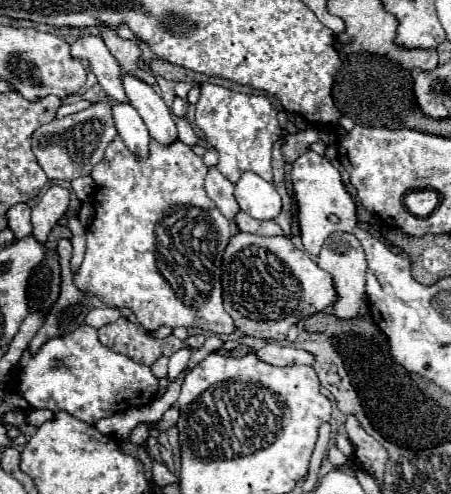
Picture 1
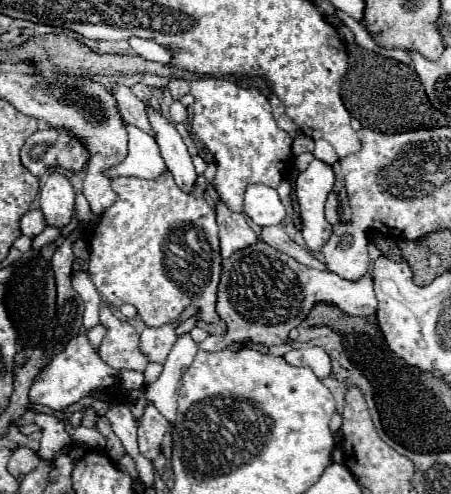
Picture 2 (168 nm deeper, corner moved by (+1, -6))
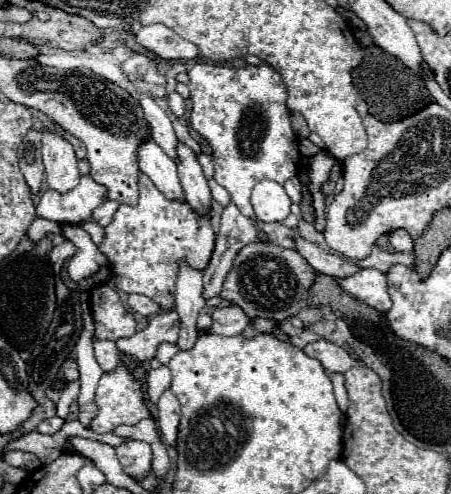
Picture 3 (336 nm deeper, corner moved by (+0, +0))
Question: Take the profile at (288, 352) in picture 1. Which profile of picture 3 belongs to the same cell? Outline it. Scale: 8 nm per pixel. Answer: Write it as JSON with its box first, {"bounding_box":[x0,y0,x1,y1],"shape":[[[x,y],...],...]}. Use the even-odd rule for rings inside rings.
{"bounding_box":[303,341,363,373],"shape":[[[329,341],[309,343],[303,351],[309,357],[319,359],[327,373],[345,373],[347,369],[351,369],[355,365],[363,365],[359,359],[351,357],[343,347],[337,347],[335,343],[329,343]]]}

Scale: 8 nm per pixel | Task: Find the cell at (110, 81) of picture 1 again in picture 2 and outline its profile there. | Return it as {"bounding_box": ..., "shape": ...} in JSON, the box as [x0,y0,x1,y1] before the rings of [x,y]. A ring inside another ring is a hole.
{"bounding_box":[110,83,152,135],"shape":[[[114,83],[110,91],[118,103],[118,111],[120,111],[122,119],[152,135],[152,129],[150,129],[150,123],[148,123],[148,117],[144,111],[144,101],[140,101],[126,85],[120,85],[120,83]]]}

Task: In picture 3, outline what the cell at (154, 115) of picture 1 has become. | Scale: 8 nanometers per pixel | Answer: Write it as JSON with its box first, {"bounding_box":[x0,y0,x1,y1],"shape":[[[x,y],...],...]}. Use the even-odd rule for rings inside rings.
{"bounding_box":[177,143,213,217],"shape":[[[179,143],[177,145],[177,155],[179,155],[179,179],[183,183],[185,189],[185,199],[187,203],[201,215],[201,217],[209,217],[211,213],[211,205],[213,205],[213,197],[211,197],[211,189],[207,185],[207,179],[201,171],[201,165],[197,163],[195,153]]]}

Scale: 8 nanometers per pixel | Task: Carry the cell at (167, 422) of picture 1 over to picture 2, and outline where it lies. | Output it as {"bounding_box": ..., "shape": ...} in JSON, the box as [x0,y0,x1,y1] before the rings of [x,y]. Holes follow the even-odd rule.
{"bounding_box":[138,415,170,461],"shape":[[[160,415],[160,419],[144,419],[138,427],[138,447],[140,453],[154,461],[154,457],[160,453],[160,443],[164,439],[164,433],[170,431],[170,421]]]}

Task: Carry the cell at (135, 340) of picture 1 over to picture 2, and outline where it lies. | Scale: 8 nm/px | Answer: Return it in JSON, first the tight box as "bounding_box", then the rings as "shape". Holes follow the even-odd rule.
{"bounding_box":[98,309,148,371],"shape":[[[100,309],[100,323],[108,329],[102,345],[98,347],[98,355],[102,357],[102,361],[106,361],[114,369],[144,371],[148,359],[138,347],[136,329],[126,321],[118,321],[110,313],[110,309]]]}

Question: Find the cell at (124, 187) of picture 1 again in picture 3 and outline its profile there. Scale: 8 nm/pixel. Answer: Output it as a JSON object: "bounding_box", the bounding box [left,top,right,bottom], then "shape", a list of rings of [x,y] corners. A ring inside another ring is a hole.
{"bounding_box":[99,175,215,311],"shape":[[[139,175],[139,203],[135,207],[121,203],[113,223],[105,227],[105,241],[99,249],[107,255],[113,271],[115,287],[123,293],[141,293],[157,301],[163,311],[173,309],[173,289],[179,271],[179,259],[187,257],[187,263],[197,269],[209,265],[209,257],[215,245],[215,233],[207,217],[199,217],[189,203],[169,201],[157,191],[153,181]]]}

